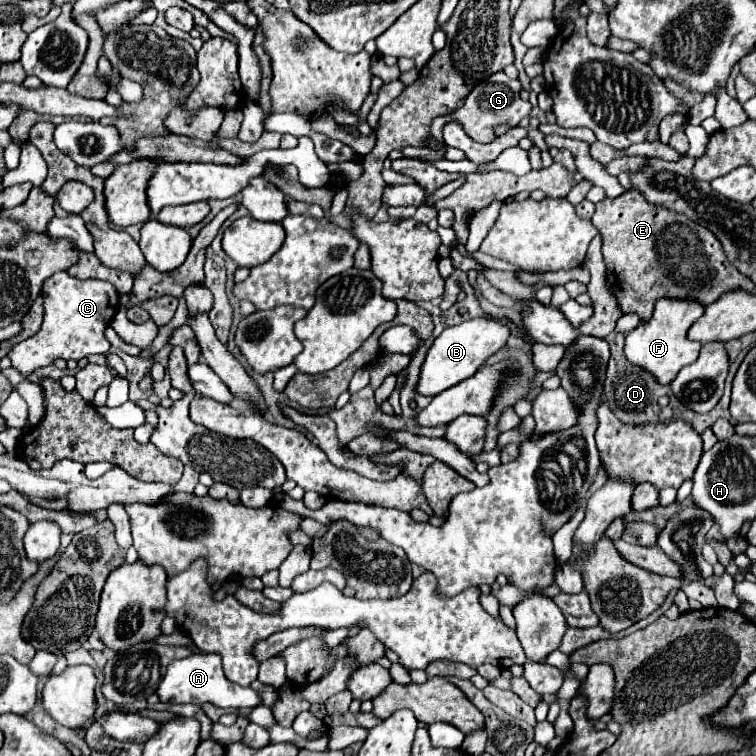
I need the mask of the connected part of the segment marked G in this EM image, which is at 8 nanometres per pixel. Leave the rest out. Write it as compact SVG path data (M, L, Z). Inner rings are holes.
M504 71L500 73L494 73L488 81L480 83L478 87L472 89L472 93L466 97L464 105L460 109L456 109L454 113L450 115L444 115L444 117L436 117L434 123L432 123L432 137L436 141L442 141L444 145L444 137L442 137L442 129L446 123L458 123L462 125L462 129L474 139L474 141L480 141L480 143L490 143L494 139L494 133L492 133L492 127L496 123L508 123L510 127L516 127L518 121L522 117L526 117L532 109L532 105L528 101L522 101L520 99L520 81L518 79L510 79Z

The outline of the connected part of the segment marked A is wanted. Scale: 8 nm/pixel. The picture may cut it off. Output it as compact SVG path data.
M194 653L186 659L172 661L156 693L162 703L196 703L196 705L212 703L216 707L232 707L232 709L240 709L240 707L252 709L262 705L258 691L254 691L252 687L234 685L224 677L222 659L216 653Z

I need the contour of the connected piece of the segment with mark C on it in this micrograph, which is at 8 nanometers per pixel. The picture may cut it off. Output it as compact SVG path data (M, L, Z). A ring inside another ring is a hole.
M54 273L42 285L44 291L44 321L36 335L14 345L10 351L12 367L20 373L32 373L38 367L50 365L54 359L74 359L80 361L94 353L108 353L110 343L104 335L104 329L112 323L118 307L120 293L108 281L80 281L70 277L68 273Z

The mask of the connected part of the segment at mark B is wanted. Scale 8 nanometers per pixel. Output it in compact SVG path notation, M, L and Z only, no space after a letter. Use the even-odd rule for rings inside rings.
M470 319L464 321L456 327L448 327L440 333L440 337L434 339L432 347L426 353L426 359L420 367L420 379L416 383L416 391L420 395L428 395L434 397L442 391L446 391L448 387L472 377L490 355L494 355L500 347L506 345L506 339L510 335L508 325L494 321L494 319Z

